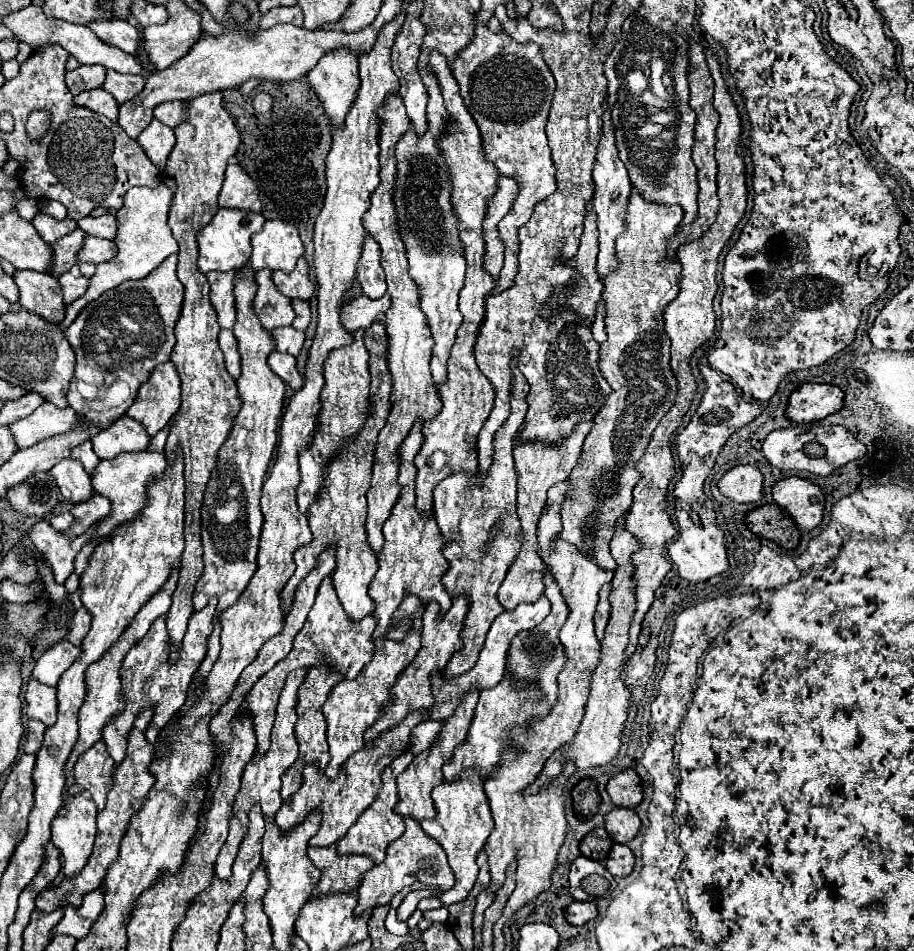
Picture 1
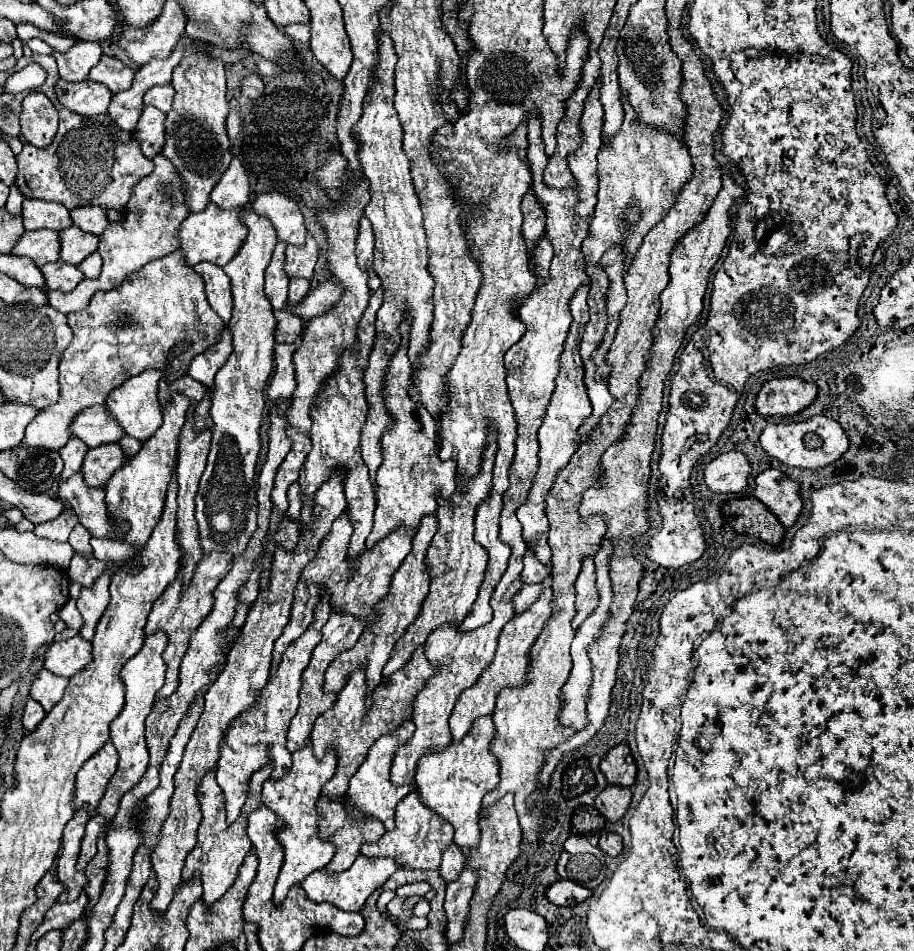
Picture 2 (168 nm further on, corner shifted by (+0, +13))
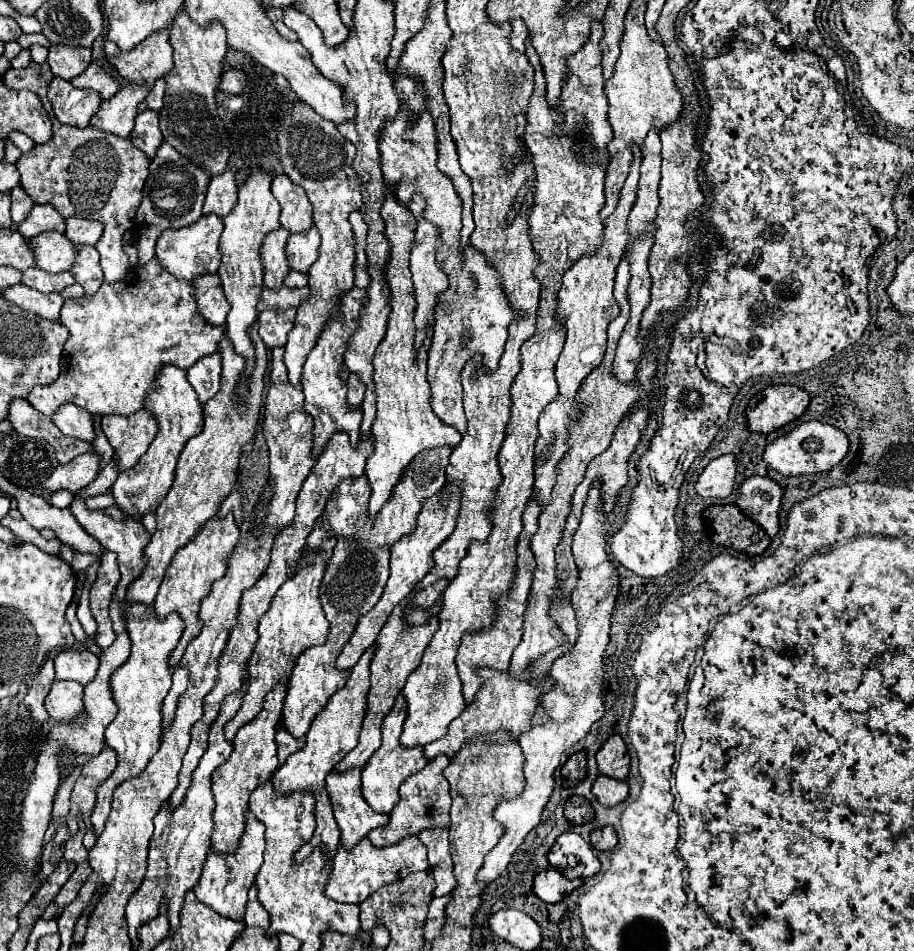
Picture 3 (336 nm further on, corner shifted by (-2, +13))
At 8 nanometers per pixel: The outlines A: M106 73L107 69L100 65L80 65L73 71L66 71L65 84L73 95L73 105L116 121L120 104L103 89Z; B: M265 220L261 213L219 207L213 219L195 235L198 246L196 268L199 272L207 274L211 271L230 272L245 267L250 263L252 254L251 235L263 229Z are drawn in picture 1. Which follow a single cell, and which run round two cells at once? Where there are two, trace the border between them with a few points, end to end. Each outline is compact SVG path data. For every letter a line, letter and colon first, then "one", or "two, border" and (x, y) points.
A: two, border (102, 87), (81, 91), (73, 97)
B: one

